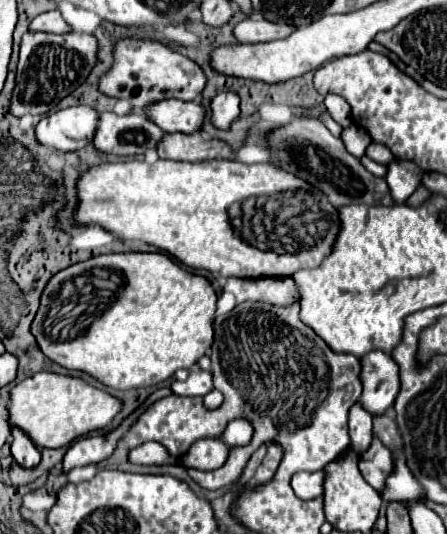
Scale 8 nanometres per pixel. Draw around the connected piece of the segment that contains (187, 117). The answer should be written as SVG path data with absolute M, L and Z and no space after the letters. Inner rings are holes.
M166 99L146 105L144 115L166 133L194 133L200 129L204 119L204 107L194 101ZM180 127L180 129L172 129Z

